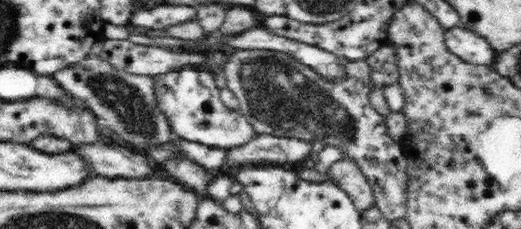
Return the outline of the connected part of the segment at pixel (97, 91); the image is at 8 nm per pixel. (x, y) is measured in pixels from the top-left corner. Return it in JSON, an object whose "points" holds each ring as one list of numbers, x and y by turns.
{"points":[[91,54,74,67,55,72,51,77,71,95,85,99,101,120,99,123,115,131,119,138,131,144,131,148,137,152,155,143,159,144,175,138,166,119,156,107,150,76,115,70,108,62]]}

